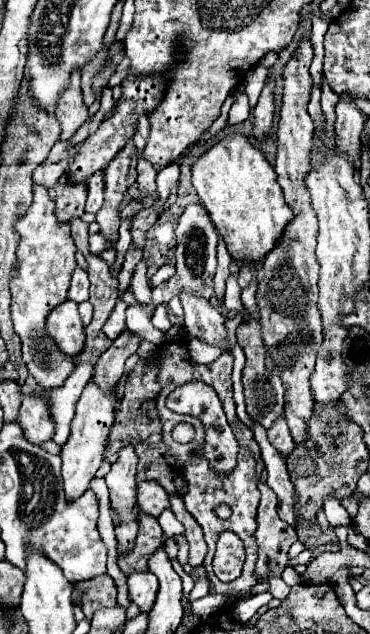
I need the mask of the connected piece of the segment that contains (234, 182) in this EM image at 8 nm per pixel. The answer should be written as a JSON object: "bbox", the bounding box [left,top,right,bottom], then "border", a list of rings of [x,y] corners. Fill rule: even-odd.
{"bbox":[190,132,292,262],"border":[[[236,132],[236,134],[228,134],[210,150],[202,152],[192,162],[190,170],[192,170],[192,186],[196,188],[198,198],[204,204],[204,208],[210,212],[212,222],[216,230],[220,232],[220,236],[224,238],[230,256],[234,260],[248,260],[248,262],[262,260],[274,248],[284,226],[292,220],[292,210],[284,202],[282,188],[276,180],[276,172],[272,164],[264,158],[264,152],[258,146],[254,146],[248,136]]]}

